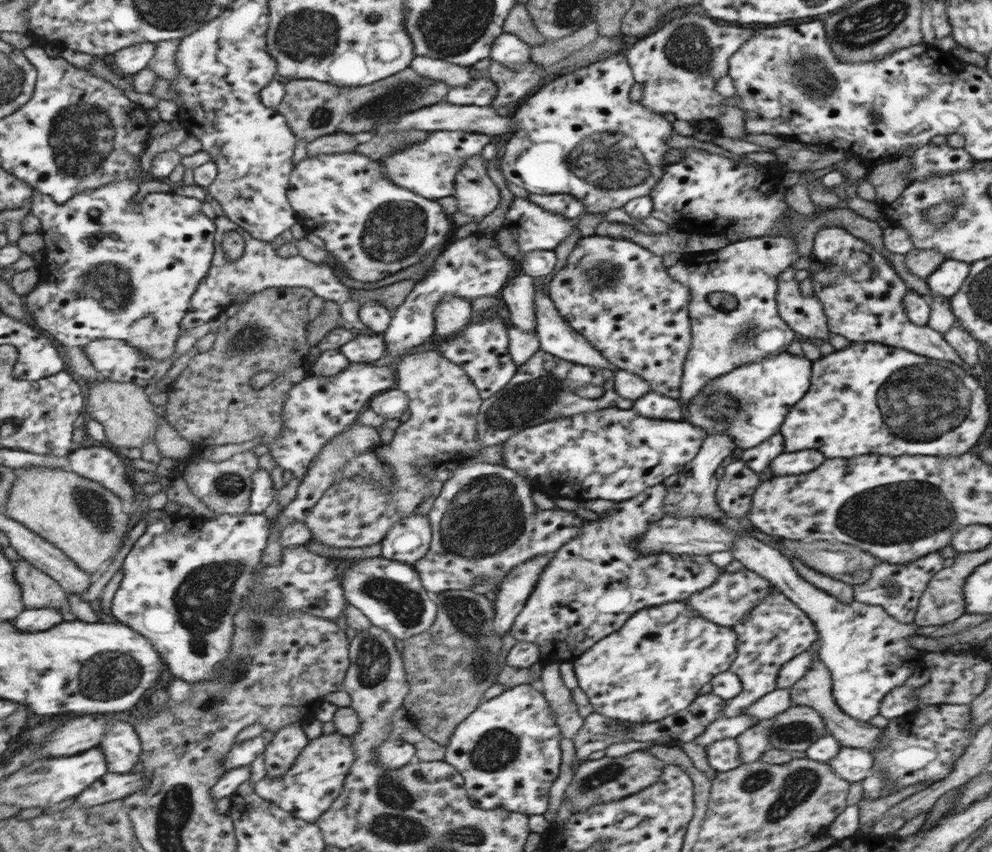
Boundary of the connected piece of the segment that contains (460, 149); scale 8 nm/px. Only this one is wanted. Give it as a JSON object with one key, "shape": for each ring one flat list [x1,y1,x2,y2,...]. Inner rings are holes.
{"shape":[[430,131,424,142,398,150,390,156,383,157,381,162,393,184,410,189,428,200,438,200,446,196,454,196,456,179,458,174,464,173,463,165,466,163,466,158,480,155,482,148,488,142,492,142,492,137,478,132]]}

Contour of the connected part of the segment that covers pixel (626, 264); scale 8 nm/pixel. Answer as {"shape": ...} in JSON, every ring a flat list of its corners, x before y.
{"shape":[[596,234,575,239,575,245,570,252,570,256,568,256,568,260,566,260,566,266,560,268,549,283,548,294,555,304,557,312,563,317,563,320,574,328,577,333,586,337,610,363,616,365,619,370,626,370,637,374,640,378,648,382,652,391,661,393,662,396,667,396,672,399,680,398,683,366,685,360,688,358,691,347,691,324,689,321,688,308,690,306,690,297,692,296,690,296,688,286,680,284,680,282,674,280,673,277,668,276,666,266,662,264,662,258,660,258,660,256,654,256,654,252,646,247,642,247,642,245,634,241,598,236]]}

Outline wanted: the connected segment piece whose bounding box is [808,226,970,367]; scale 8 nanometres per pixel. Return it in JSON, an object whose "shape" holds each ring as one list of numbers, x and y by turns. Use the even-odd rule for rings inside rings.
{"shape":[[820,227,815,232,811,258,813,263,810,264,808,271,812,278,814,295,824,303,828,329,832,334,841,334,853,342,878,343,894,348,909,349,910,352,918,353,920,356,952,361,952,363,958,363,960,367,970,367,964,364,964,360,958,356,957,349,945,339,942,333,936,332,927,325,914,324,908,318,905,307,908,286,883,254,875,251,870,244,852,235,844,227]]}

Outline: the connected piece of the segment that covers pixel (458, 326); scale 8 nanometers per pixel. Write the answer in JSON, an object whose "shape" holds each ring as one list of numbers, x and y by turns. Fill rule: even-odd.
{"shape":[[446,296,438,307,435,313,436,333,443,339,462,332,474,317,472,304,460,296]]}

